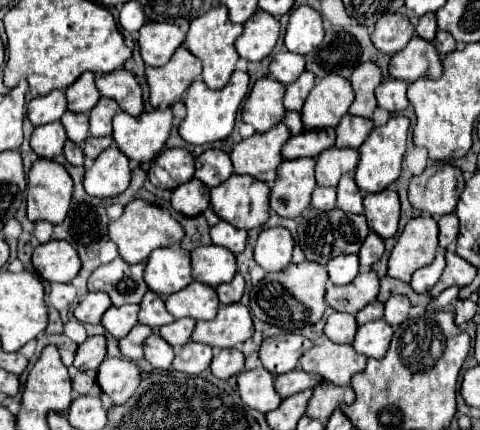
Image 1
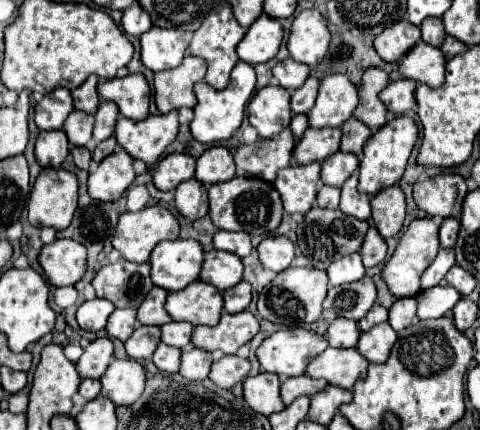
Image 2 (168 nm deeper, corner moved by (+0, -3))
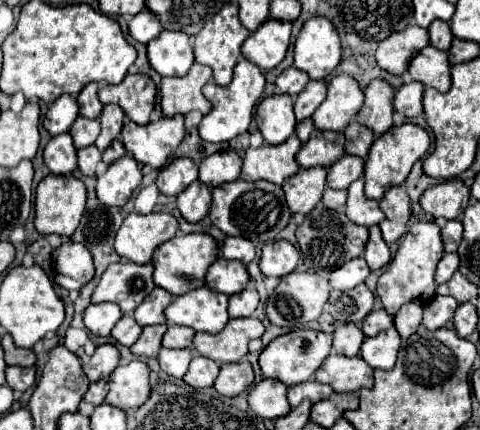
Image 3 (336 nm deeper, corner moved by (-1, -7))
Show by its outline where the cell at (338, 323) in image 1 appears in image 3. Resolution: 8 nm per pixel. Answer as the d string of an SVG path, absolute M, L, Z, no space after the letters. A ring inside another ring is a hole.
M343 324L333 332L333 350L343 356L359 356L365 334L355 324Z

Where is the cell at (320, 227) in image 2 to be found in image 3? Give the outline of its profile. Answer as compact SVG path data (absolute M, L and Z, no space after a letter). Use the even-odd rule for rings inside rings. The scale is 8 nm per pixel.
M317 206L313 212L307 214L305 222L297 228L297 244L301 258L305 266L321 276L329 276L333 270L337 270L341 264L349 262L351 258L357 258L363 254L369 230L365 226L353 224L343 210L329 210L323 206Z

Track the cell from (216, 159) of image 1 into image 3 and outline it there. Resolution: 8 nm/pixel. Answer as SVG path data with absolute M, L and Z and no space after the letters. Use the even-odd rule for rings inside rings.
M215 152L207 156L199 166L199 180L209 188L221 186L225 182L233 182L241 174L241 158L237 152Z

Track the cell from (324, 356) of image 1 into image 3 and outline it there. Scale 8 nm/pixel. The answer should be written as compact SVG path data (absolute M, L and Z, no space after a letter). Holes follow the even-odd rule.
M331 354L329 360L325 360L325 364L321 364L321 368L315 372L315 380L329 384L334 392L354 392L373 386L373 368L361 356L347 358L341 354Z

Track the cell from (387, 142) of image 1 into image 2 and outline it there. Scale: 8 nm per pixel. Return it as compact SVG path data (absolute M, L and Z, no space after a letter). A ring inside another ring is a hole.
M396 116L392 122L386 122L376 134L372 134L368 138L368 142L364 144L364 154L360 160L358 190L366 192L370 196L376 196L380 190L394 186L404 174L408 156L416 144L416 140L418 140L418 126L408 116Z

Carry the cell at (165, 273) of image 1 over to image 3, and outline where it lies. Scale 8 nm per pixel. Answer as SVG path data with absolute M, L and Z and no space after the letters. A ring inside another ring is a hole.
M193 232L193 234L177 234L175 238L171 238L169 242L161 244L155 254L153 254L153 280L159 288L167 290L173 296L183 296L195 288L205 286L205 274L209 270L209 266L217 260L217 242L203 232Z

